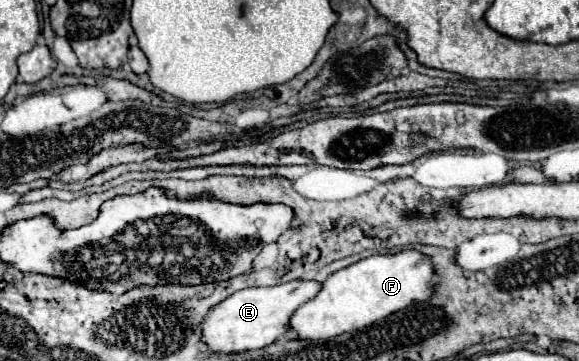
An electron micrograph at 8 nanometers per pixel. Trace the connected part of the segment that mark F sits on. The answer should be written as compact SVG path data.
M411 249L397 255L373 255L329 275L319 293L291 315L289 327L293 333L297 333L295 339L329 341L347 331L369 327L413 301L431 297L431 293L433 269L427 255Z

